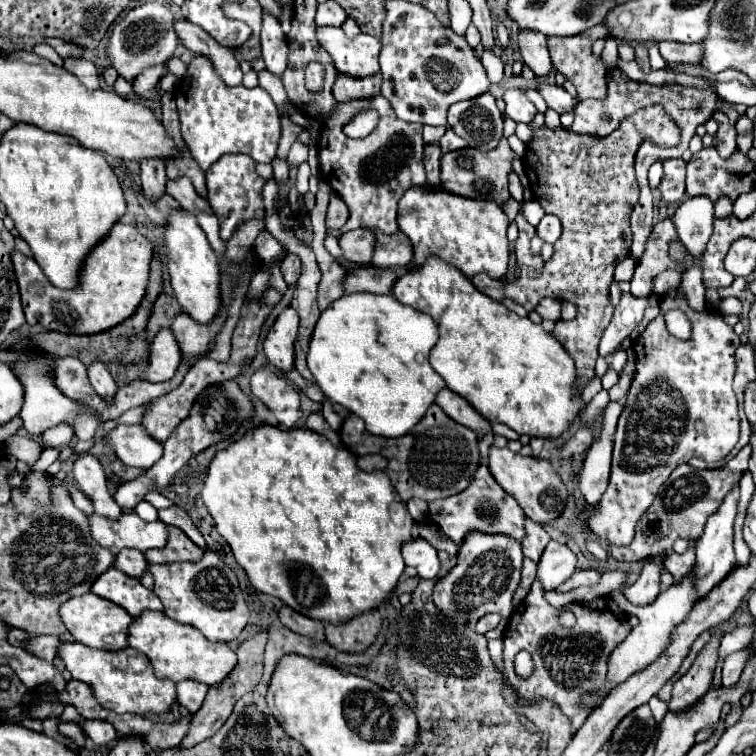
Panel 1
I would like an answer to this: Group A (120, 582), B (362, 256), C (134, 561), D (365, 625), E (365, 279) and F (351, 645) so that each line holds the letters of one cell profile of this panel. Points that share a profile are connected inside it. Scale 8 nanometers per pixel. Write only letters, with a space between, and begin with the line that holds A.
A
B
C
D F
E

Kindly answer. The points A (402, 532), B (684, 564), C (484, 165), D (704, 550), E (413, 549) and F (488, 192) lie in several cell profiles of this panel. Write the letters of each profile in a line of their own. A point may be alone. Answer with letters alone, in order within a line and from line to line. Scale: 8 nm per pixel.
A
B
C F
D
E

